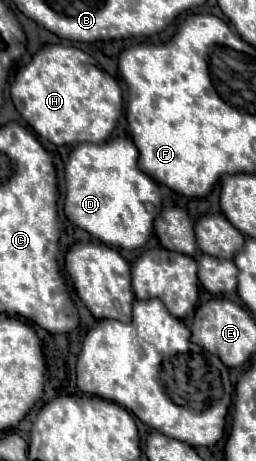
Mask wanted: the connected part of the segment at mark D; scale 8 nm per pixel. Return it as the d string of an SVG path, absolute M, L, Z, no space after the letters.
M112 138L104 144L78 144L66 162L64 214L78 228L100 242L136 250L152 234L152 222L162 208L158 184L138 168L138 150L130 138Z

